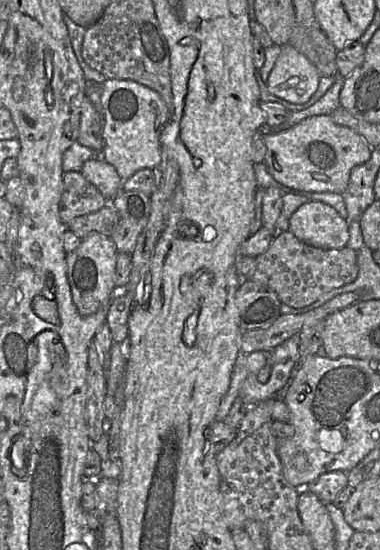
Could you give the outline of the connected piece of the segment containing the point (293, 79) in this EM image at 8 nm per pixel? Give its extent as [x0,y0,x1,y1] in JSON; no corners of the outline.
[267,44,320,103]

